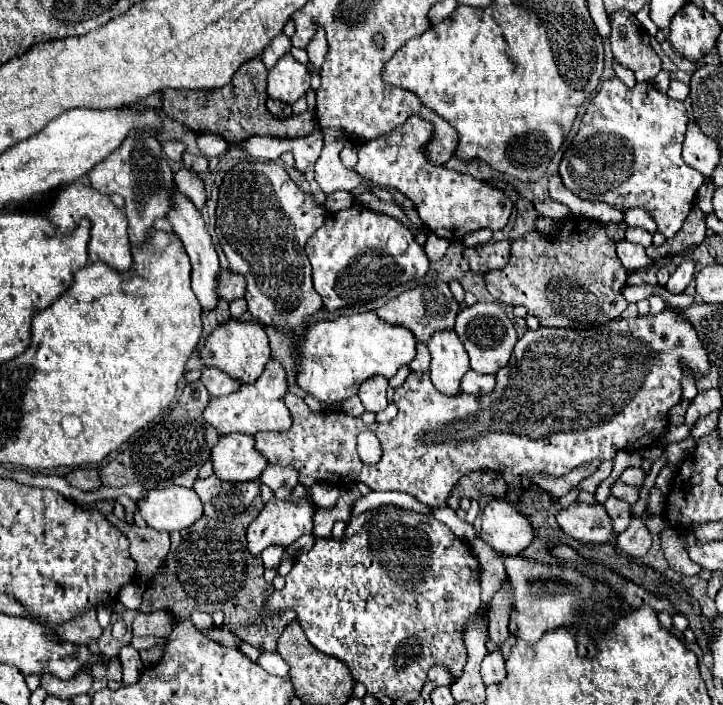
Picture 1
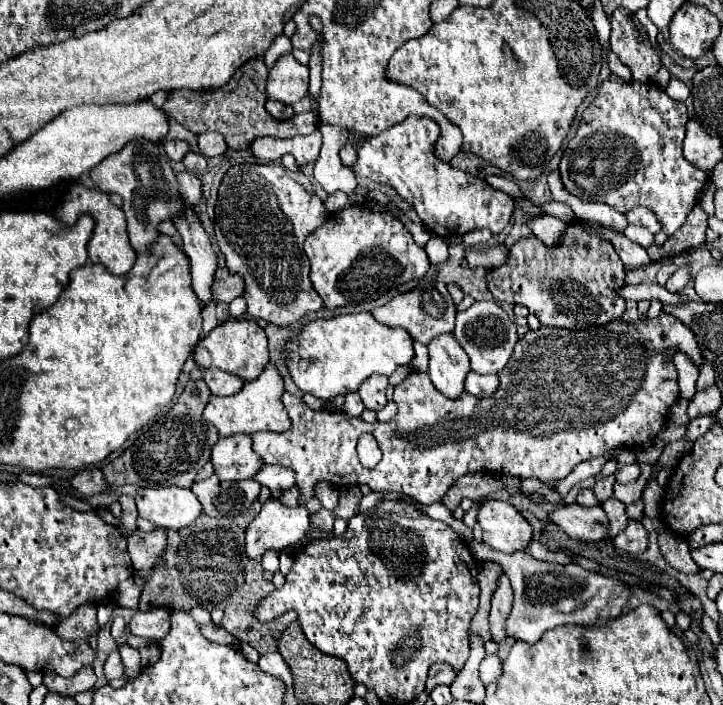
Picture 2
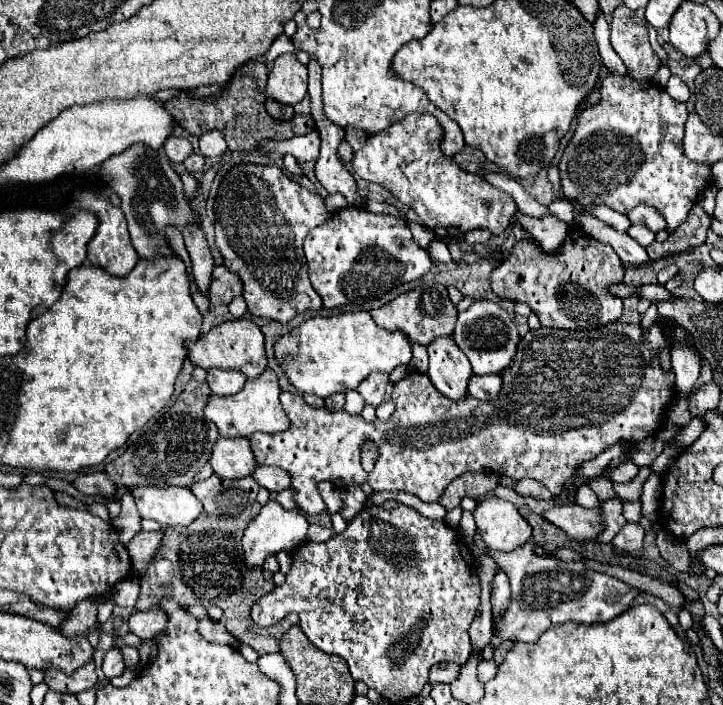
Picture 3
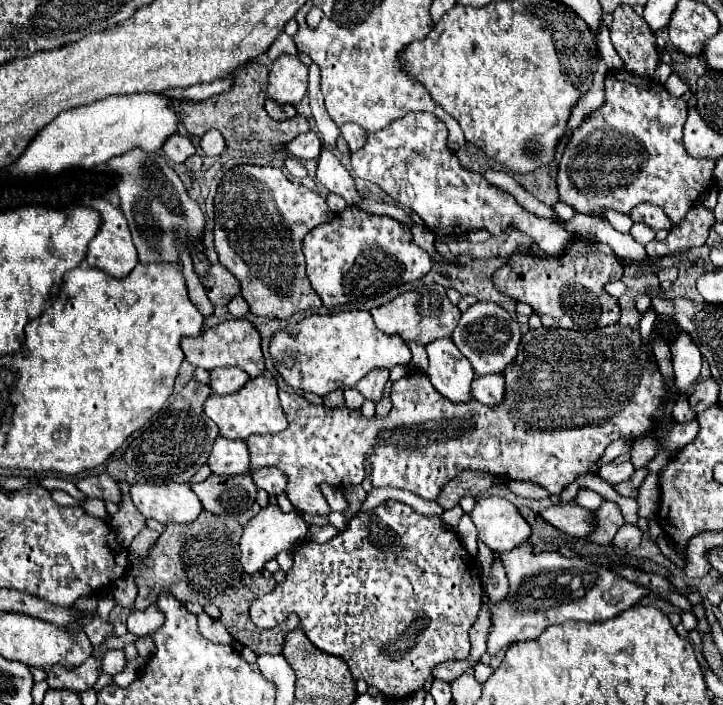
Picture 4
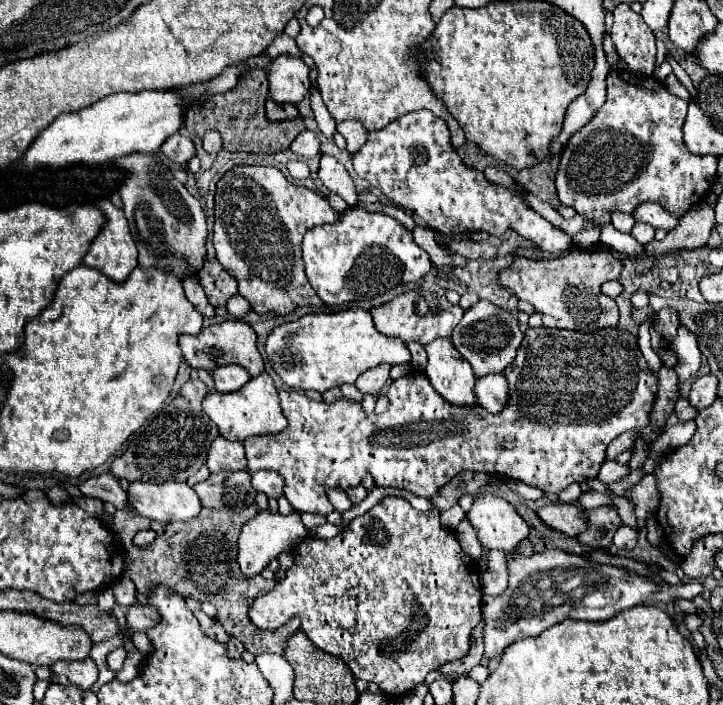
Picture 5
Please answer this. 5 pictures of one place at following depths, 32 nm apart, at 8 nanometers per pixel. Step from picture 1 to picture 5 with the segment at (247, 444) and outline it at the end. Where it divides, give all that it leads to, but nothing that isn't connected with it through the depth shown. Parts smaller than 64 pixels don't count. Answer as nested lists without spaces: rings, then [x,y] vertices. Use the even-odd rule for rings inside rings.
[[[218,436],[208,450],[206,466],[214,474],[244,470],[244,444]]]

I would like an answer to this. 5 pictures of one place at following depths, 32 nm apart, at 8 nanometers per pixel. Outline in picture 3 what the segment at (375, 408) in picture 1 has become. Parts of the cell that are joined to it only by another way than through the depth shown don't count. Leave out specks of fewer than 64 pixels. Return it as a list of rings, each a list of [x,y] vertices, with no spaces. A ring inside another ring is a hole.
[[[372,372],[368,378],[364,378],[358,384],[356,390],[362,394],[366,404],[380,406],[384,402],[384,388],[386,388],[386,384],[388,384],[388,374],[384,374],[384,372]]]

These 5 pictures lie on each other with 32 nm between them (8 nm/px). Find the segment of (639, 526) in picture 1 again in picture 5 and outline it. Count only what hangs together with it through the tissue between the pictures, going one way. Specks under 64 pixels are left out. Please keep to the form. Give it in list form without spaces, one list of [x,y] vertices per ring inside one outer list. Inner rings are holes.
[[[620,526],[616,536],[614,536],[614,544],[620,548],[620,550],[632,550],[636,546],[636,538],[638,538],[638,532],[630,526]]]

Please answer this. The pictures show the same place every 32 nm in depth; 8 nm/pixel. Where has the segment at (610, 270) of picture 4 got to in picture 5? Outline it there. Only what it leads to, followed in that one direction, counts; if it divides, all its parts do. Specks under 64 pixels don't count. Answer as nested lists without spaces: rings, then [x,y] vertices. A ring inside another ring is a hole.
[[[574,246],[574,250],[570,250],[570,256],[560,256],[560,258],[550,258],[550,260],[532,260],[532,258],[518,256],[514,260],[512,268],[508,268],[508,272],[504,272],[504,276],[500,276],[500,280],[504,280],[504,284],[508,284],[508,288],[512,288],[512,292],[516,292],[516,296],[520,300],[534,304],[536,312],[542,314],[542,324],[546,328],[594,332],[594,330],[616,326],[618,308],[612,298],[608,298],[600,292],[600,284],[606,280],[616,280],[620,276],[622,262],[608,250],[596,250],[596,252],[576,252],[576,250],[578,248]]]

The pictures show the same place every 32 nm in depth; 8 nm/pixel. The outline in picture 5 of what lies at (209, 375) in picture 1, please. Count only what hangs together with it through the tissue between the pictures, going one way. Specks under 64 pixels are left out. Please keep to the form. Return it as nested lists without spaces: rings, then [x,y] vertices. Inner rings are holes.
[[[236,364],[216,368],[216,372],[212,372],[212,376],[216,382],[216,390],[220,390],[220,392],[234,392],[250,380],[250,374],[244,372],[244,368],[236,366]]]

